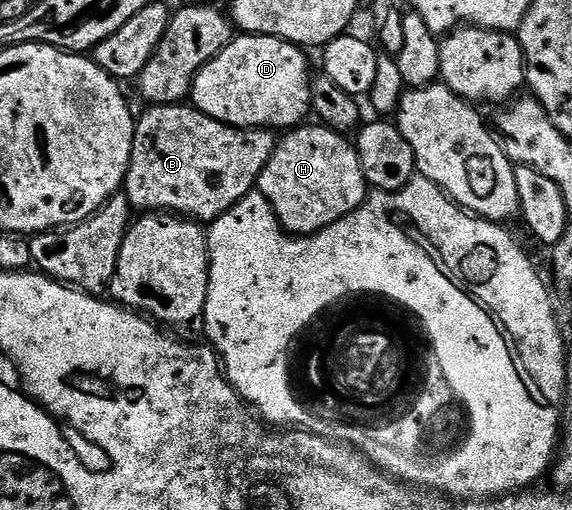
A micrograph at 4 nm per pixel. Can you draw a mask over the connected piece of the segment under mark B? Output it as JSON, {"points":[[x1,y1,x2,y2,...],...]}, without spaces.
{"points":[[184,103,147,111,139,114,136,122,128,173,122,186,128,204,136,211,171,211,197,223,211,223,257,188,260,172,278,144,277,134,271,129,238,129]]}

